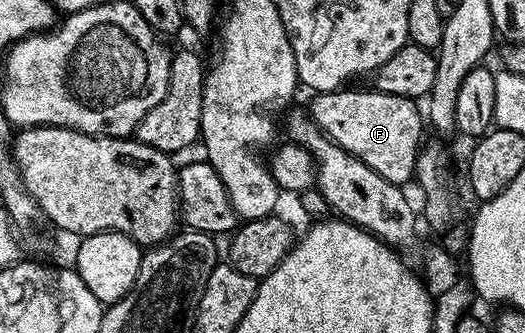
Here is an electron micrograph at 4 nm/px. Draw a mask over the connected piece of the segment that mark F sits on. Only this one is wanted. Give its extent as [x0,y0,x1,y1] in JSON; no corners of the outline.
[309,89,423,184]

